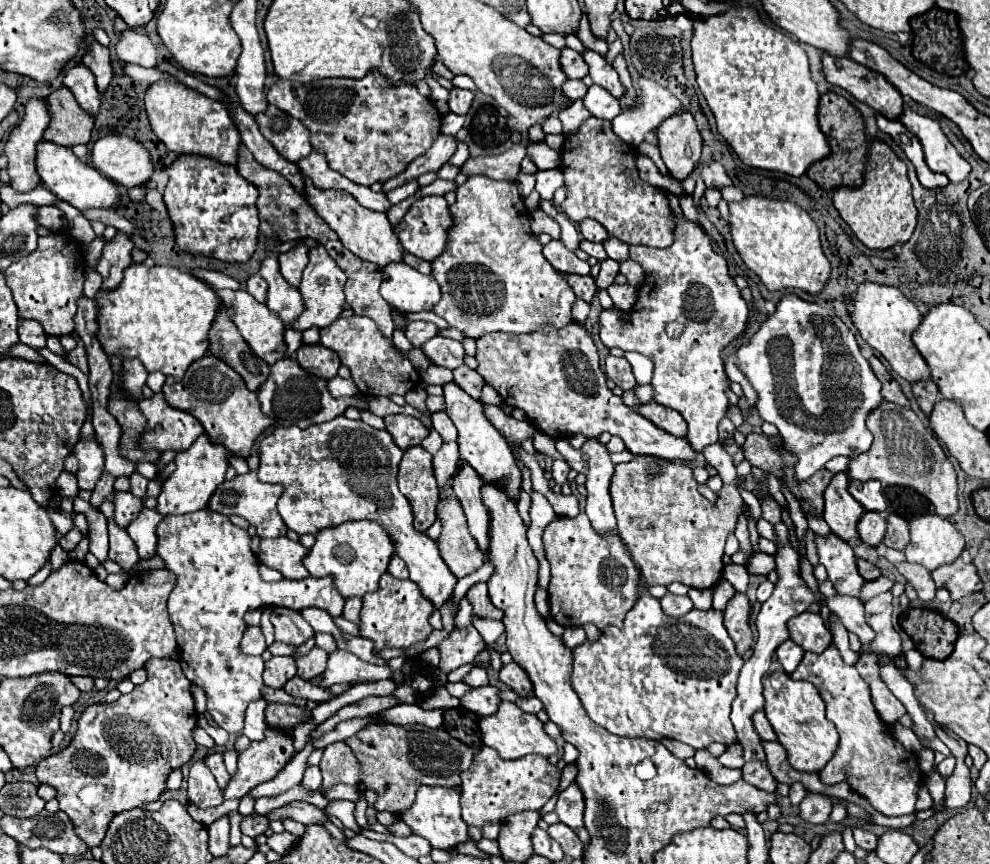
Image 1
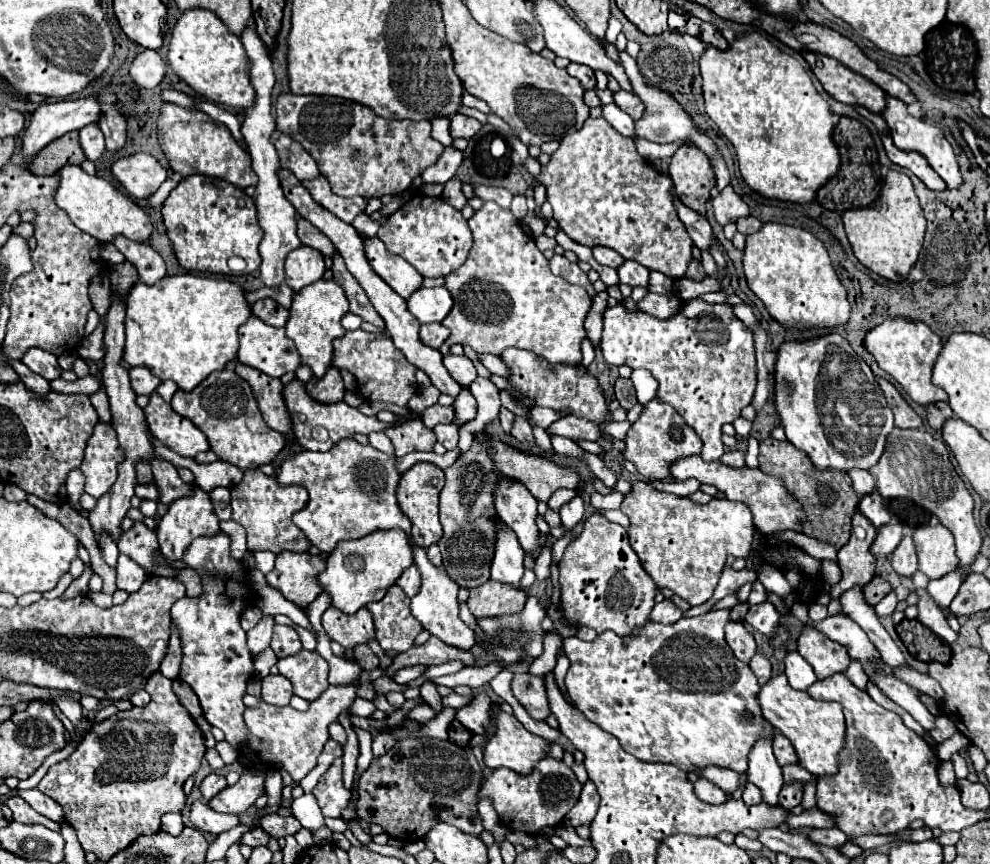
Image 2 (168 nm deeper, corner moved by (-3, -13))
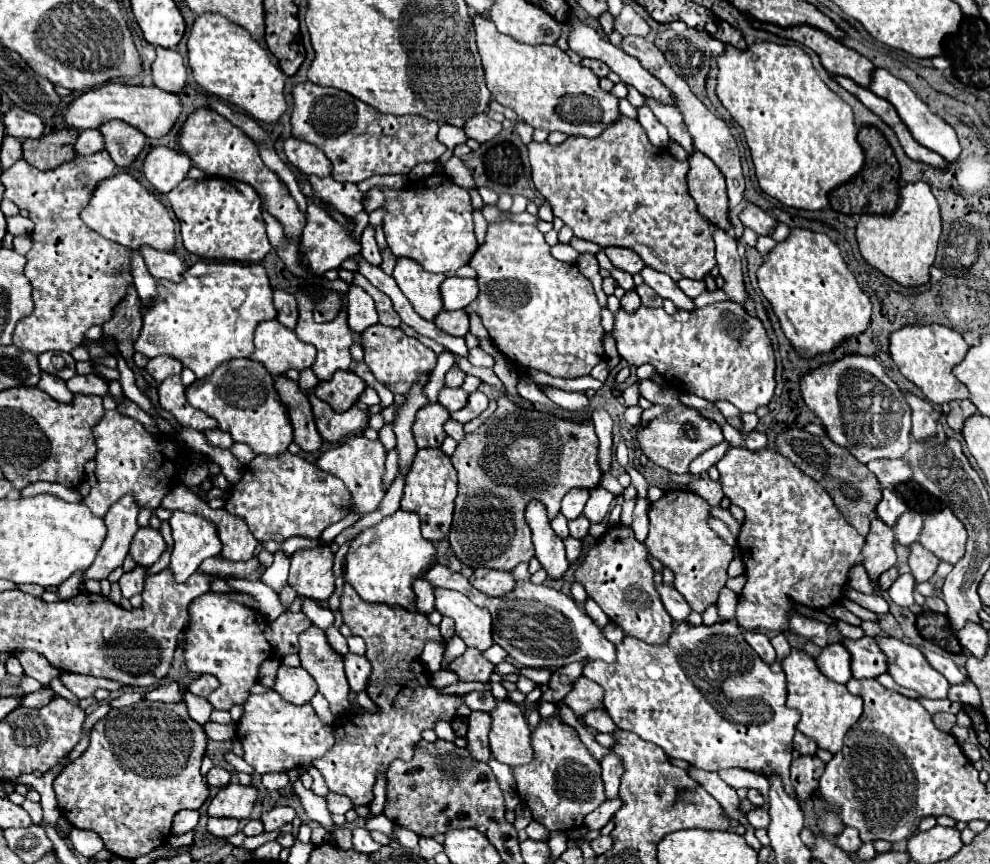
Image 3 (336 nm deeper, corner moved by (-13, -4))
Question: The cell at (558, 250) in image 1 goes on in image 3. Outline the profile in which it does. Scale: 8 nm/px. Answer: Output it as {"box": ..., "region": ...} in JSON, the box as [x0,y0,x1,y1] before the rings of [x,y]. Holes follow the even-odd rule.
{"box":[552,244,578,264],"region":[[[556,244],[556,246],[552,246],[552,256],[556,256],[562,262],[570,262],[572,264],[572,262],[576,262],[578,252],[570,244]]]}

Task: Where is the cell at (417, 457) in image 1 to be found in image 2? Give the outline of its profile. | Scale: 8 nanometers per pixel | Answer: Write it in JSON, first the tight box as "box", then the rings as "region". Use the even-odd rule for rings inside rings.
{"box":[396,463,444,547],"region":[[[416,463],[414,467],[410,467],[398,483],[396,489],[396,497],[398,497],[398,505],[400,511],[410,519],[412,523],[412,543],[416,547],[430,547],[434,543],[440,541],[442,537],[442,525],[438,521],[438,495],[444,487],[444,473],[440,467],[436,467],[434,463]]]}

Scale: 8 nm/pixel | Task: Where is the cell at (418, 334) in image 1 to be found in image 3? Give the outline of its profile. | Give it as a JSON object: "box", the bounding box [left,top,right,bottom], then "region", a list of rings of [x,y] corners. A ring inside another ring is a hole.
{"box":[434,310,468,336],"region":[[[442,310],[434,318],[434,324],[440,330],[444,330],[446,334],[452,334],[452,336],[464,336],[468,332],[468,316],[466,316],[464,310],[456,310],[456,312]]]}

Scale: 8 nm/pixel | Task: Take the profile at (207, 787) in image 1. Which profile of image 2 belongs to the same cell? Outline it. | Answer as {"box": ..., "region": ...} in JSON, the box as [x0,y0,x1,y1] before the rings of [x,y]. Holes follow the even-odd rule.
{"box":[190,801,240,835],"region":[[[196,801],[192,805],[190,811],[190,821],[198,831],[204,833],[212,833],[212,835],[220,835],[224,831],[230,831],[232,827],[236,827],[240,823],[240,819],[236,815],[224,815],[224,813],[216,813],[212,811],[208,805],[204,805],[202,801]]]}

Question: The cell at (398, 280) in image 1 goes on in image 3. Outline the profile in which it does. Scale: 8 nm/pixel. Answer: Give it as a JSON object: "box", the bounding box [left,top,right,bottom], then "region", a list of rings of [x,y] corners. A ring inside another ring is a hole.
{"box":[440,278,478,310],"region":[[[446,278],[440,284],[440,296],[446,310],[466,308],[478,294],[478,284],[474,278]]]}

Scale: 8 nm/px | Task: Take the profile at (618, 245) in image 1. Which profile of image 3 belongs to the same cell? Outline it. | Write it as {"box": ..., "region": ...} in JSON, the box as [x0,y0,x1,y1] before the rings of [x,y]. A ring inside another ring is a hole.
{"box":[640,266,694,310],"region":[[[644,266],[640,270],[640,276],[644,278],[644,284],[648,284],[652,290],[656,290],[656,294],[660,294],[662,298],[672,300],[680,310],[694,310],[692,300],[676,286],[676,282],[668,274]]]}

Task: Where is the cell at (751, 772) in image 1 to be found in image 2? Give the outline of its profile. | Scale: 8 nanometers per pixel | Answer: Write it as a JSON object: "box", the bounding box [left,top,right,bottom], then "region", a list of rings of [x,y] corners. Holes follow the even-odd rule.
{"box":[742,783,762,805],"region":[[[746,783],[744,793],[742,793],[742,801],[744,801],[746,805],[758,805],[758,803],[762,803],[762,799],[760,799],[760,797],[762,797],[762,795],[760,795],[760,789],[758,789],[756,785]]]}

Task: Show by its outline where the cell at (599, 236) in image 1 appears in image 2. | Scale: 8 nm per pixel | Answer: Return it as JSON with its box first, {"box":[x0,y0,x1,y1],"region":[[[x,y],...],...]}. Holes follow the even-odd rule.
{"box":[592,247,624,269],"region":[[[594,247],[592,251],[594,251],[594,259],[596,259],[600,265],[618,269],[618,265],[624,263],[624,259],[622,259],[614,249],[608,249],[608,247]]]}

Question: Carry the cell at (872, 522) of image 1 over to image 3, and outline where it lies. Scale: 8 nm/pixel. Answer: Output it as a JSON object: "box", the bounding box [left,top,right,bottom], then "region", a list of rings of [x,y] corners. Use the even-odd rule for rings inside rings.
{"box":[892,508,922,546],"region":[[[907,508],[906,512],[896,520],[896,524],[892,526],[894,530],[894,538],[898,544],[902,546],[910,546],[912,542],[918,540],[920,530],[922,530],[922,516],[914,509]]]}

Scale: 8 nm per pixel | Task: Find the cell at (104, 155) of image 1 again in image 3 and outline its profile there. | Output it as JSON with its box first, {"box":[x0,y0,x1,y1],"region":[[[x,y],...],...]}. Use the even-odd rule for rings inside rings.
{"box":[142,146,192,194],"region":[[[156,146],[146,154],[142,172],[158,192],[168,194],[186,178],[190,166],[192,162],[184,152],[170,150],[168,146]]]}

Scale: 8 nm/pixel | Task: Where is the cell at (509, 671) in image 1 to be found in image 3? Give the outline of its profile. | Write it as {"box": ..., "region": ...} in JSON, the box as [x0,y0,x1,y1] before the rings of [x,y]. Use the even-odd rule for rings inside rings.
{"box":[562,676,604,716],"region":[[[580,676],[574,680],[572,690],[564,696],[562,702],[568,708],[572,708],[576,716],[582,716],[584,712],[588,712],[592,708],[604,708],[602,706],[602,694],[604,694],[604,690],[600,686],[596,686],[596,682]]]}

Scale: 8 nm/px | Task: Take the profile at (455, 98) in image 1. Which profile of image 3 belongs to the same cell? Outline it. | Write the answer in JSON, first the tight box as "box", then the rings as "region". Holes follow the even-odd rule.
{"box":[464,112,502,142],"region":[[[486,112],[468,118],[466,124],[464,124],[466,136],[468,136],[468,138],[474,138],[474,140],[478,140],[478,142],[488,142],[488,140],[492,140],[492,136],[496,136],[500,130],[502,130],[502,124],[494,122]]]}

